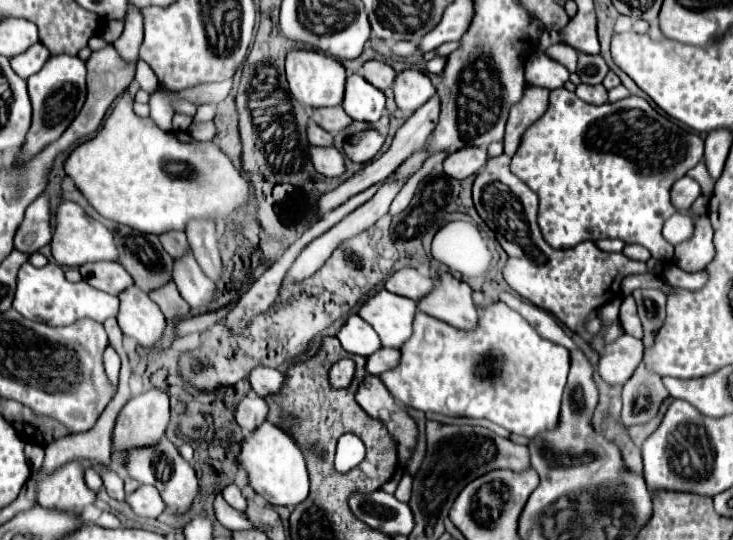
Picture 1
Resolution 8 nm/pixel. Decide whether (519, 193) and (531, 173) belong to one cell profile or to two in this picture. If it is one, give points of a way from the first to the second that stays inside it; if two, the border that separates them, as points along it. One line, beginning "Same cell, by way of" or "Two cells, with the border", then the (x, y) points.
Two cells, with the border (512, 157), (510, 163), (511, 172), (519, 180), (527, 184), (538, 196), (538, 225), (545, 242), (556, 249), (574, 248), (583, 242)

